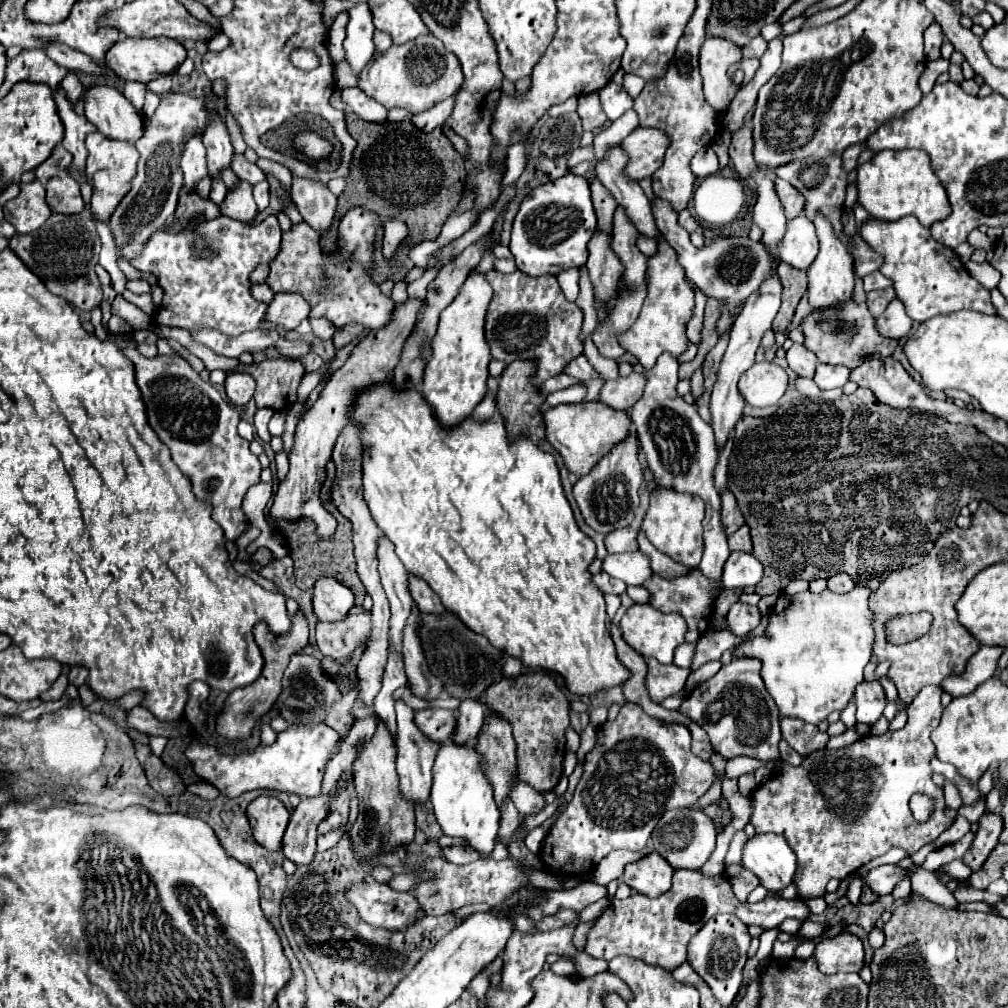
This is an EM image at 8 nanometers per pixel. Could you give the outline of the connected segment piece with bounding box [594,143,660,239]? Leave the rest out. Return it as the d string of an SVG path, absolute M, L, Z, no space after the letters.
M620 143L610 145L606 149L604 157L596 163L596 169L594 169L596 177L610 189L616 203L626 207L626 213L628 213L630 221L636 225L636 229L644 237L658 239L660 231L654 223L650 201L644 195L638 181L630 181L630 177L626 177L626 173L624 173L626 163L628 163L628 155L622 149L622 145Z

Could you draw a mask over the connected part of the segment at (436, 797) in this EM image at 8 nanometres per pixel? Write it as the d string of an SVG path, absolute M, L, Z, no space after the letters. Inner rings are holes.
M446 743L440 747L436 763L434 763L434 783L432 783L432 807L438 825L444 835L466 839L468 847L478 851L480 855L490 855L496 845L498 835L498 805L494 801L494 791L480 767L482 757L474 751L472 745L458 747L454 743Z

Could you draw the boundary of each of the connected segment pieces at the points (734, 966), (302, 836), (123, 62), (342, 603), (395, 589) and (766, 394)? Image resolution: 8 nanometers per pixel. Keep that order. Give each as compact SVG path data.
M714 915L688 943L688 963L710 985L714 997L728 1007L742 983L742 967L748 959L750 947L748 927L734 915Z
M332 793L326 797L302 799L292 811L284 839L282 853L296 865L308 865L316 853L316 827L328 813Z
M166 37L158 39L122 39L106 53L106 67L110 67L124 81L140 81L150 83L160 75L174 73L182 61L186 59L186 49L178 41L170 41Z
M318 579L314 585L314 613L320 621L332 623L340 621L348 615L354 605L354 593L334 581L334 579Z
M384 537L378 543L378 571L390 601L390 609L392 609L388 641L390 641L390 647L402 655L402 631L404 631L406 619L412 613L414 601L408 591L408 573L402 561L398 561L394 553L394 545L388 537Z
M764 361L754 363L746 373L742 373L738 381L738 391L752 407L770 407L782 399L786 385L786 371L772 361Z

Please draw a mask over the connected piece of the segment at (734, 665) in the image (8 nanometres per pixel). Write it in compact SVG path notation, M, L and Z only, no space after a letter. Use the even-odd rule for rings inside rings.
M734 657L714 677L698 685L682 701L678 711L696 721L708 733L712 749L724 759L746 755L758 761L776 761L780 757L780 715L774 699L770 697L770 693L766 693L758 659Z

